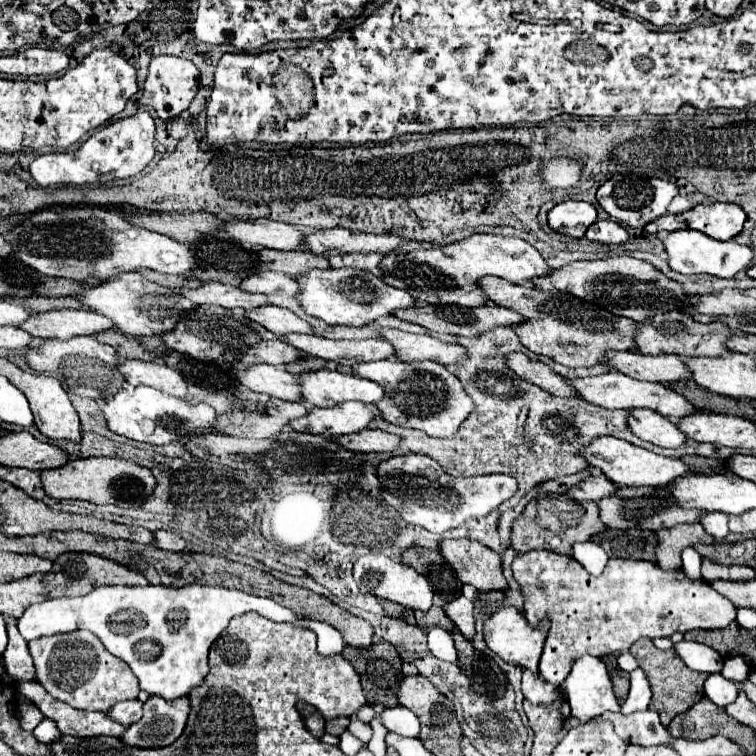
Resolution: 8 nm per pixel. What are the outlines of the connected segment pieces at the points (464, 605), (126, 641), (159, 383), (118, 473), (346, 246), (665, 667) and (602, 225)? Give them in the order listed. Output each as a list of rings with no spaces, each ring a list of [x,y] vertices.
[[[458,596],[458,598],[454,598],[452,602],[448,602],[444,606],[444,612],[456,624],[456,628],[462,632],[464,638],[470,640],[476,634],[476,630],[474,630],[476,620],[474,620],[474,604],[472,604],[472,600],[468,600],[466,596]]]
[[[152,584],[98,586],[86,596],[58,598],[58,634],[66,632],[66,628],[84,628],[94,632],[110,654],[124,660],[132,668],[142,690],[148,694],[158,694],[164,700],[176,700],[190,694],[190,690],[208,674],[208,648],[228,626],[228,622],[234,616],[250,610],[274,622],[288,622],[312,630],[317,636],[317,650],[324,656],[340,654],[344,648],[342,634],[330,624],[298,618],[292,610],[276,604],[270,598],[204,584],[188,584],[182,588]]]
[[[120,360],[118,372],[132,386],[140,386],[140,384],[152,386],[156,390],[162,390],[178,398],[184,398],[188,394],[186,382],[180,376],[180,372],[172,370],[166,364],[144,362],[144,360]]]
[[[76,458],[56,470],[42,470],[42,488],[56,500],[86,500],[94,504],[114,504],[120,508],[136,508],[154,492],[156,480],[148,468],[122,458]]]
[[[324,228],[306,234],[304,248],[314,252],[316,256],[336,256],[348,252],[378,252],[390,254],[404,242],[400,236],[378,236],[364,232],[350,232],[348,228]]]
[[[642,638],[642,640],[632,644],[630,652],[638,660],[640,668],[646,672],[646,678],[652,686],[652,704],[650,704],[650,708],[654,708],[660,714],[660,720],[662,720],[664,726],[668,726],[670,720],[676,714],[686,712],[688,708],[692,708],[704,696],[704,682],[706,682],[708,674],[690,670],[680,660],[680,656],[676,654],[674,648],[672,650],[658,650],[658,648],[654,648],[650,638]]]
[[[596,220],[586,230],[586,238],[596,240],[596,242],[604,242],[604,244],[622,244],[628,240],[628,232],[612,220]]]

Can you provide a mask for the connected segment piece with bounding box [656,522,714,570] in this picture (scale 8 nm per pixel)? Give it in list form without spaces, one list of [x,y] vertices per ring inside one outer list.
[[[678,524],[674,528],[662,528],[656,532],[658,548],[656,558],[662,570],[676,570],[682,566],[680,552],[686,546],[694,546],[698,542],[712,544],[714,538],[702,528],[702,524]]]

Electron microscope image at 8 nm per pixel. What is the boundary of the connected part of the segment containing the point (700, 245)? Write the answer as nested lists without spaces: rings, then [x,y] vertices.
[[[676,230],[676,232],[668,234],[662,240],[662,244],[668,254],[670,268],[680,274],[712,274],[718,278],[732,278],[734,274],[738,274],[752,262],[750,246],[742,246],[732,240],[718,242],[714,238],[708,238],[702,232],[696,232],[696,230]]]

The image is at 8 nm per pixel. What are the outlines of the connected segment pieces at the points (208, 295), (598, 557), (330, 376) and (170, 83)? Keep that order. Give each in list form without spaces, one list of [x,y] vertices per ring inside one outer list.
[[[204,282],[202,286],[190,290],[182,288],[180,296],[186,296],[194,304],[216,304],[222,308],[242,308],[242,310],[252,310],[258,306],[264,306],[268,300],[264,294],[250,294],[240,288],[220,284],[220,282]]]
[[[580,542],[580,544],[574,544],[574,560],[580,562],[582,568],[592,576],[600,576],[608,562],[608,554],[600,544]]]
[[[326,368],[300,374],[298,384],[302,388],[302,400],[322,408],[348,400],[378,404],[384,398],[384,390],[372,380]]]
[[[156,56],[150,62],[150,72],[148,72],[148,78],[144,82],[144,92],[142,92],[138,102],[146,104],[146,106],[152,106],[160,120],[176,118],[178,114],[182,114],[190,106],[192,98],[196,96],[196,92],[200,88],[198,76],[200,76],[198,68],[190,60],[186,60],[186,58]]]

